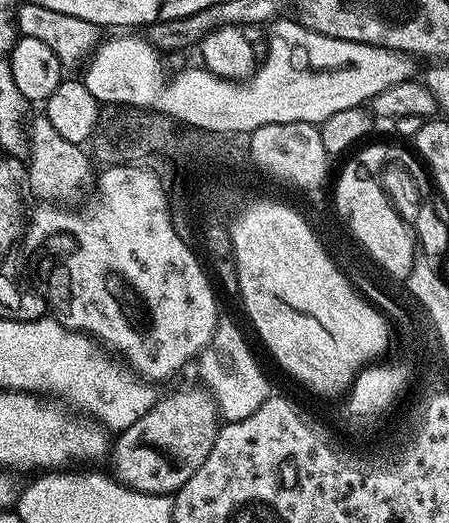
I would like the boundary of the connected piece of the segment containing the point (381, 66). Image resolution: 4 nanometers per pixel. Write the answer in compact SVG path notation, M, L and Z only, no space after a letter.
M279 19L269 26L268 44L266 49L266 58L262 57L260 64L249 77L245 80L230 80L229 77L218 77L212 74L205 67L197 67L198 69L182 69L174 78L171 79L170 85L166 82L166 73L162 70L162 65L158 62L160 58L159 50L155 49L149 41L138 37L114 37L111 41L103 40L101 44L95 48L92 56L85 62L86 74L84 80L88 91L92 91L92 95L99 102L118 103L121 102L127 106L137 106L139 102L143 106L153 106L155 110L161 113L167 113L175 117L177 121L183 121L187 125L194 125L198 129L206 129L210 132L216 131L240 131L253 133L254 130L264 127L268 123L296 123L297 121L312 121L321 123L324 119L328 119L328 115L336 115L336 111L348 111L349 109L357 109L365 103L373 102L376 95L380 95L380 91L388 91L388 87L392 87L396 83L404 83L411 80L415 76L414 64L416 64L413 56L405 53L397 53L394 49L385 49L379 45L369 45L368 43L356 43L355 41L345 41L344 39L336 39L329 37L323 33L318 33L315 29L307 29L305 25L297 20L286 21L287 19Z

